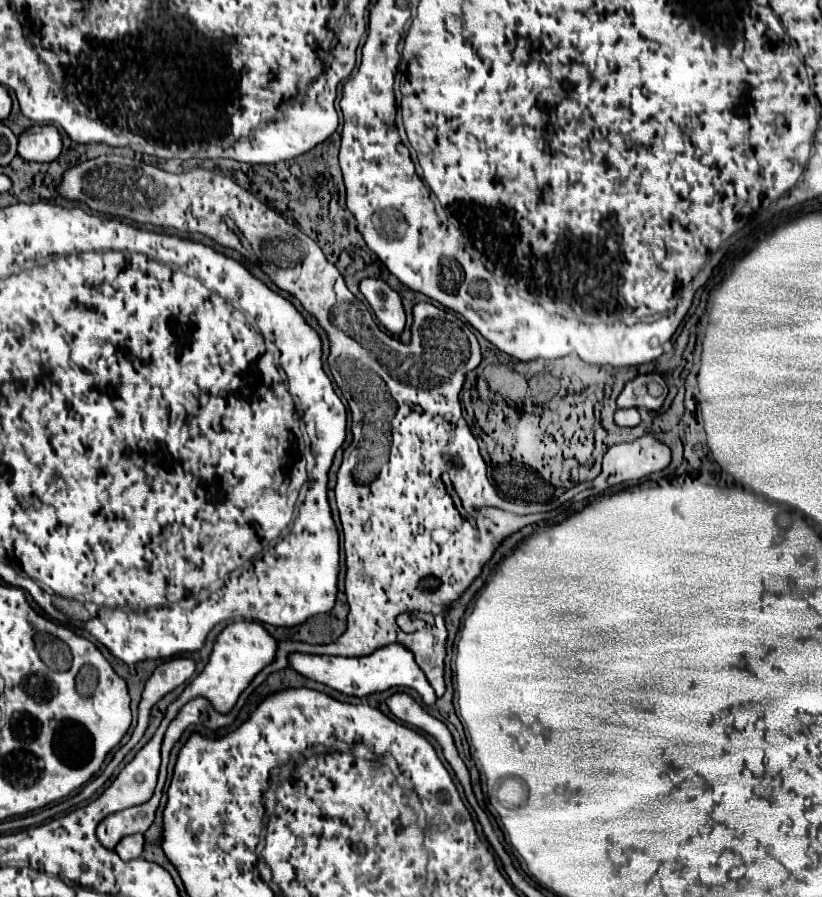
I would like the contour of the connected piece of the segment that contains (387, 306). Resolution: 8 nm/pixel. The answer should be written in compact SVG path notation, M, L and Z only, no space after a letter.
M362 279L360 291L366 297L368 305L372 307L378 321L390 333L402 333L406 325L406 315L402 309L400 295L380 279Z

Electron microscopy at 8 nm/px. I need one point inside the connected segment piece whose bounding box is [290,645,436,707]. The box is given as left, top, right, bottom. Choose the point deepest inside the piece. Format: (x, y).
(393, 666)

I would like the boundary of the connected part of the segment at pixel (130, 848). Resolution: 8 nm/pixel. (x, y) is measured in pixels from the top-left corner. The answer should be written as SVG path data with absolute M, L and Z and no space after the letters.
M136 833L136 835L128 835L124 837L118 845L116 845L116 853L122 861L132 861L142 857L144 853L144 835Z

